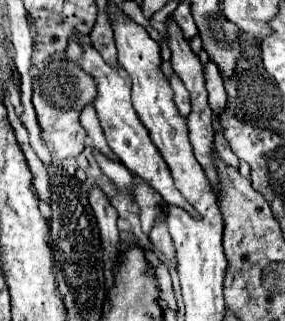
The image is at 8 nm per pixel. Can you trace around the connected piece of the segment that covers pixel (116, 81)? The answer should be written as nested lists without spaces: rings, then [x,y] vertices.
[[[83,46],[83,56],[79,58],[79,66],[87,74],[91,74],[97,82],[97,98],[93,100],[93,106],[97,110],[97,116],[103,126],[103,134],[105,134],[111,150],[121,158],[121,162],[131,172],[141,176],[153,190],[157,190],[167,204],[175,204],[179,208],[189,208],[189,204],[185,204],[185,198],[181,196],[181,192],[177,192],[171,172],[169,172],[165,160],[161,158],[161,154],[157,152],[155,144],[151,142],[147,128],[141,124],[141,120],[137,118],[137,112],[133,110],[129,74],[123,68],[109,68],[91,46]]]

